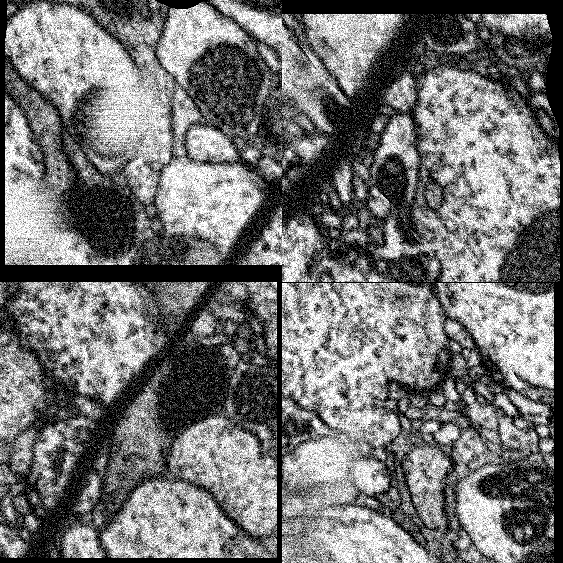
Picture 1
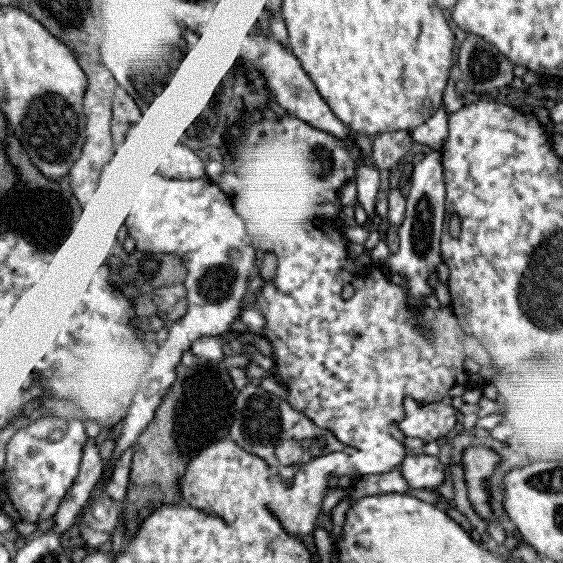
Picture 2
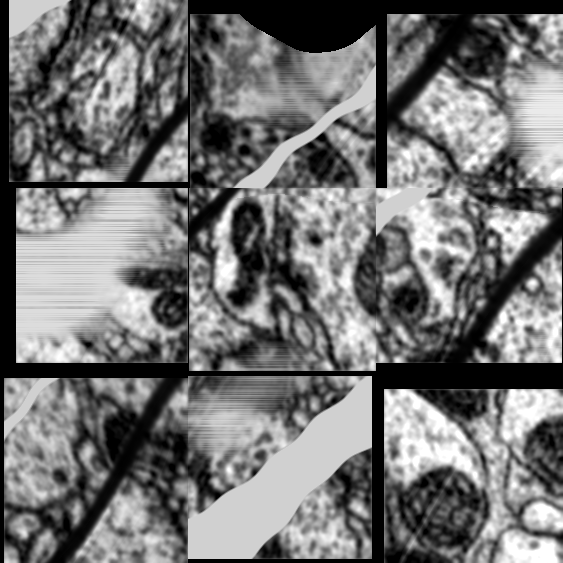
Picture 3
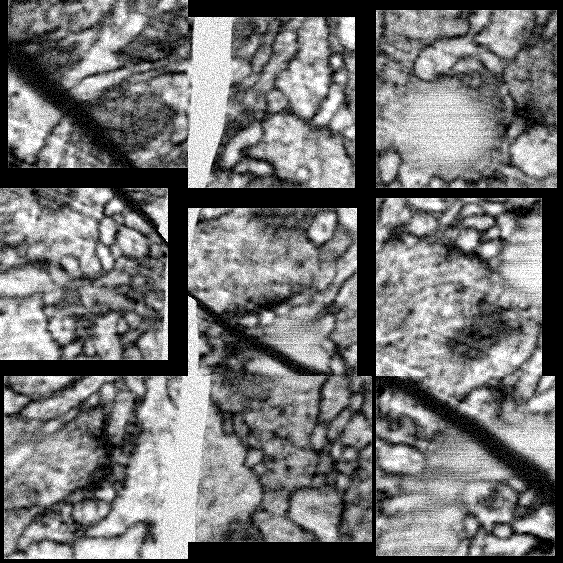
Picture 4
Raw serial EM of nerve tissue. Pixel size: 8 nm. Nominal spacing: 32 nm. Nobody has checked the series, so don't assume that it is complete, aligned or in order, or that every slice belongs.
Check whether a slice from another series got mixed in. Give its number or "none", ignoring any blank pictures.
4

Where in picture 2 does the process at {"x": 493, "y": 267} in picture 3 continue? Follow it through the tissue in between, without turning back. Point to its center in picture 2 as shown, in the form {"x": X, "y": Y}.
{"x": 270, "y": 262}

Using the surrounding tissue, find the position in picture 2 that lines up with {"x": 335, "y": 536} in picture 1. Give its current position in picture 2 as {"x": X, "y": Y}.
{"x": 379, "y": 526}

